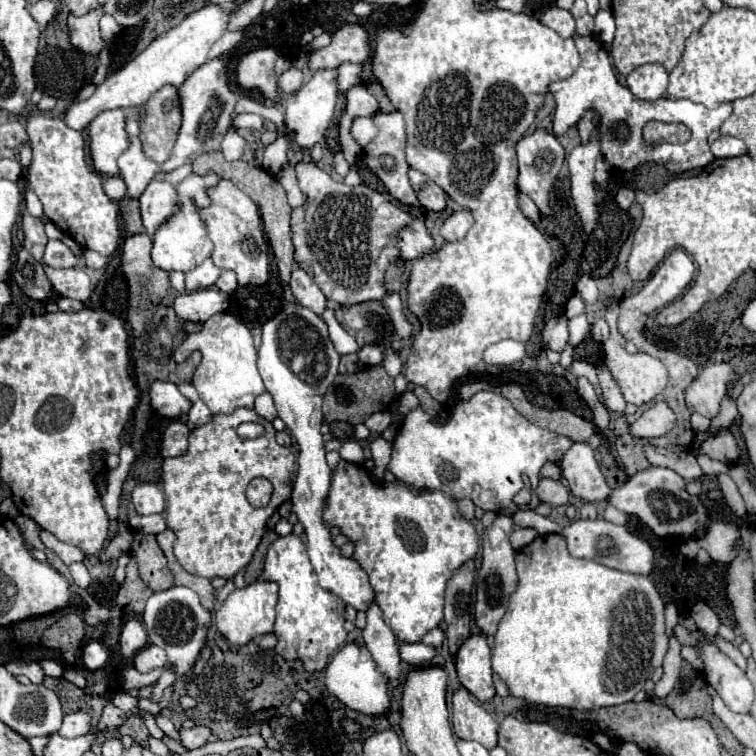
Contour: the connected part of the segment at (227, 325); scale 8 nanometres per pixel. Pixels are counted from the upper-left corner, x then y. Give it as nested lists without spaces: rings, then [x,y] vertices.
[[[228,313],[210,317],[200,333],[190,335],[190,349],[202,353],[202,361],[194,371],[192,385],[196,387],[202,401],[208,405],[212,415],[232,413],[238,407],[254,407],[256,395],[264,393],[264,383],[256,369],[256,347],[248,327]]]

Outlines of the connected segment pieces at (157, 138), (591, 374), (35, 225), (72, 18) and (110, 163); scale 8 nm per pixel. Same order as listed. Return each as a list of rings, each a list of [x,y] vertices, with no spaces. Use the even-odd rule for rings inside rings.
[[[164,85],[156,91],[144,105],[144,129],[140,139],[144,141],[144,151],[156,163],[164,163],[176,143],[182,125],[180,95],[174,85]]]
[[[574,363],[570,367],[570,373],[574,373],[576,377],[586,377],[594,387],[598,387],[598,375],[596,375],[596,367],[588,365],[588,363]]]
[[[30,213],[22,215],[22,231],[24,231],[24,249],[34,257],[34,259],[42,259],[44,255],[44,247],[48,243],[48,237],[44,233],[44,225],[40,223],[40,219],[32,217]]]
[[[96,7],[94,11],[78,17],[74,13],[68,15],[68,31],[72,37],[72,45],[78,47],[84,53],[98,55],[104,47],[104,41],[98,31],[98,19],[102,17],[102,7]]]
[[[102,111],[88,125],[88,135],[94,169],[102,175],[118,175],[116,161],[120,153],[128,147],[128,137],[124,131],[124,111]]]

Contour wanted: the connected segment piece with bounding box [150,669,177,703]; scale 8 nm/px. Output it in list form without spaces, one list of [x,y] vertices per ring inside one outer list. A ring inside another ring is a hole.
[[[166,669],[160,679],[153,686],[152,697],[150,697],[150,699],[152,699],[154,703],[160,703],[160,697],[162,697],[163,691],[171,686],[176,679],[177,675],[174,673],[174,670]]]

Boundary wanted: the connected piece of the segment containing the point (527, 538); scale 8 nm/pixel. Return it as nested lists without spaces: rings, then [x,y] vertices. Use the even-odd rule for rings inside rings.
[[[514,529],[512,531],[512,535],[510,535],[510,543],[512,543],[512,547],[518,551],[518,549],[522,549],[522,547],[526,547],[528,543],[532,543],[534,539],[538,537],[538,533],[534,531],[534,529]]]

